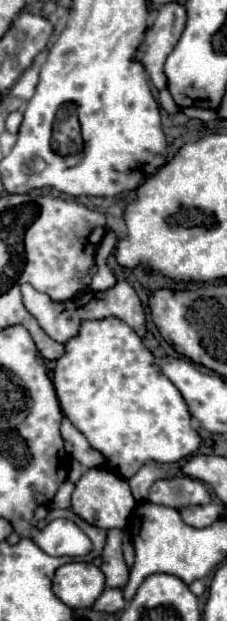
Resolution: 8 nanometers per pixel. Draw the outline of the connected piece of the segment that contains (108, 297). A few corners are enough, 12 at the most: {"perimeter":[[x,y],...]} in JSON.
{"perimeter":[[128,282],[66,302],[22,284],[28,312],[56,342],[86,318],[116,316],[146,334],[146,312]]}

